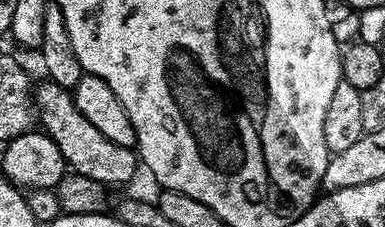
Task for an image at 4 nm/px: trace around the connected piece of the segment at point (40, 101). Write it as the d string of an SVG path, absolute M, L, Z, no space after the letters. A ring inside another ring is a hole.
M44 80L34 90L34 109L38 115L38 122L43 133L58 144L65 163L75 173L86 176L90 180L98 180L105 188L112 186L124 186L136 178L136 166L138 170L138 154L133 147L114 144L114 140L106 140L82 112L78 112L76 101L65 87Z

